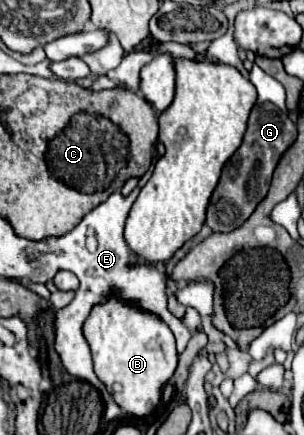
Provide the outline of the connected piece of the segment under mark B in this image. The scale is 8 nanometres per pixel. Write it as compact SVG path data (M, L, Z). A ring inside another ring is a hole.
M111 298L91 310L83 334L91 346L95 374L119 408L131 416L149 416L161 400L161 388L177 368L177 350L171 330L157 316ZM113 384L119 384L121 390L115 392Z

